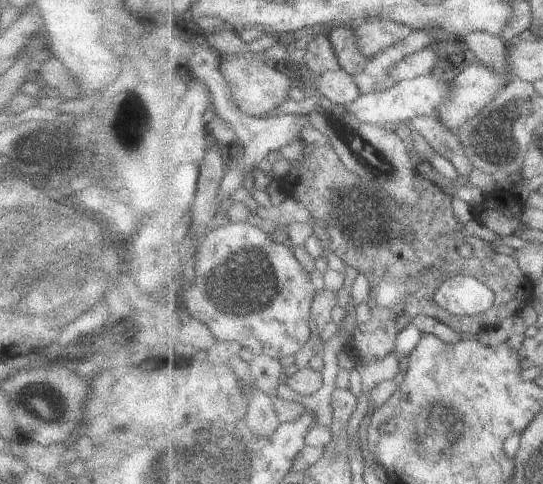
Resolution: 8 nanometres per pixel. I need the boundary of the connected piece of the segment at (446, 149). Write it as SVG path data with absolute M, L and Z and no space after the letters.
M419 115L410 121L410 128L419 132L431 147L447 158L457 169L459 175L470 179L475 165L466 153L462 140L454 131L434 116Z

